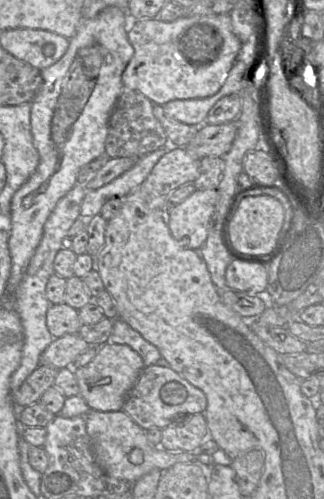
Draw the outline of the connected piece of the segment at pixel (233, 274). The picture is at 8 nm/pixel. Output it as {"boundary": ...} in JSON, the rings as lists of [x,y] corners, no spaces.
{"boundary":[[[232,259],[226,268],[225,279],[228,289],[264,296],[268,283],[268,267]]]}

